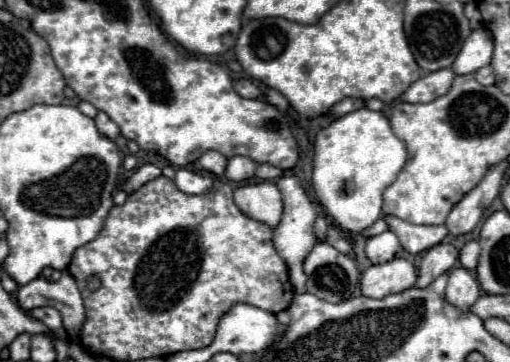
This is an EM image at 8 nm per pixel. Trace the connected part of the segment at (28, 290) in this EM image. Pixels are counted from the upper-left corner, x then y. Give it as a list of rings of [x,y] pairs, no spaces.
[[[63,271],[63,277],[59,281],[49,281],[39,277],[19,287],[17,301],[25,311],[45,305],[55,307],[63,317],[65,331],[71,335],[73,341],[79,341],[79,329],[85,321],[85,307],[81,293],[67,271]]]

